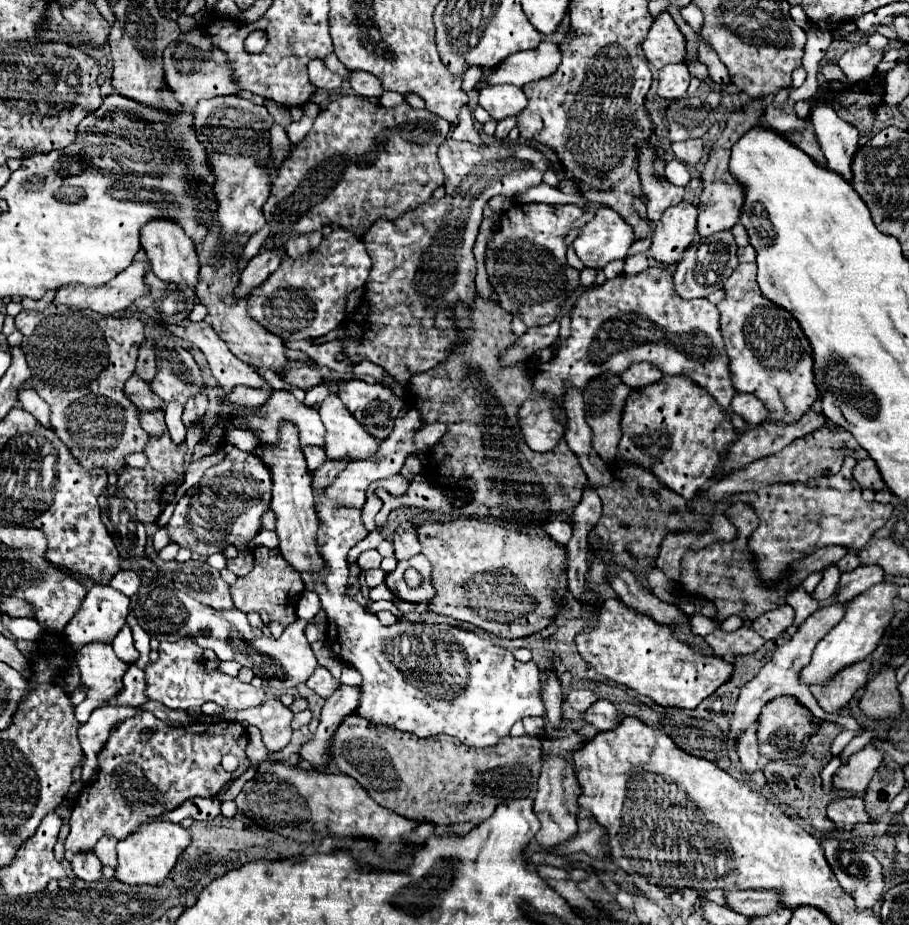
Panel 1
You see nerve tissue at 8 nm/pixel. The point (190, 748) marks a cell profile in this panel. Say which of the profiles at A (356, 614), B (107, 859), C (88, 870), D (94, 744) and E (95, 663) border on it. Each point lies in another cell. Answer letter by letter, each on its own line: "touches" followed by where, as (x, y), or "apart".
A: apart
B: touches (102, 836)
C: touches (82, 851)
D: touches (105, 745)
E: apart

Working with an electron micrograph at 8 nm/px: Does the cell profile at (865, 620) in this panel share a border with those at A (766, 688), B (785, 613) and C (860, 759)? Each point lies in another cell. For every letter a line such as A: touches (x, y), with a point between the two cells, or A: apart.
A: touches (816, 644)
B: apart
C: apart

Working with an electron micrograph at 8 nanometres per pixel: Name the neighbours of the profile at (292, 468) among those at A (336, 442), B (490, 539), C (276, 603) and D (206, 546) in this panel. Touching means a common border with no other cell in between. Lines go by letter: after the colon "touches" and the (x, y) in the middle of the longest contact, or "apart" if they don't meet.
A: apart
B: apart
C: touches (288, 562)
D: touches (271, 488)

